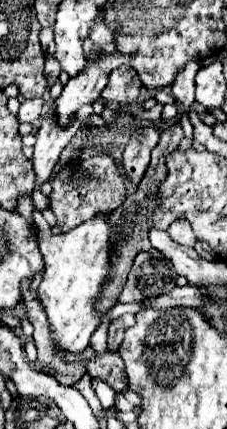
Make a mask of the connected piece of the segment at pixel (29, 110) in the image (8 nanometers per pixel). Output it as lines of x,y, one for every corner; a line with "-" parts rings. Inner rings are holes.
33,97
33,99
25,99
19,107
19,115
17,119
21,123
33,123
43,115
43,99
41,97

